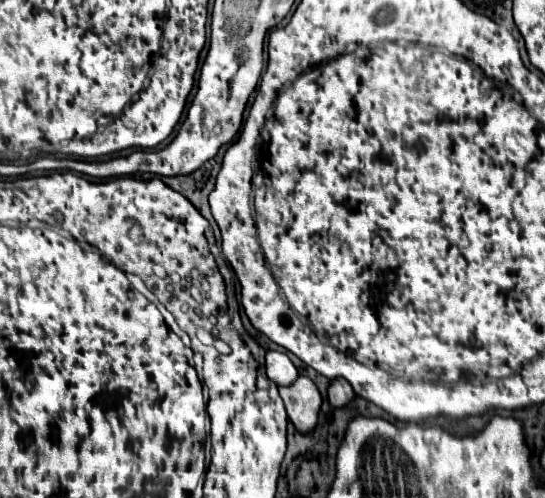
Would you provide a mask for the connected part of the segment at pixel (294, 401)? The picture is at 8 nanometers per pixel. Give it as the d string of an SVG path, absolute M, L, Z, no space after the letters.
M298 377L292 385L280 387L280 397L286 405L288 417L300 433L308 433L318 423L322 395L312 379Z

